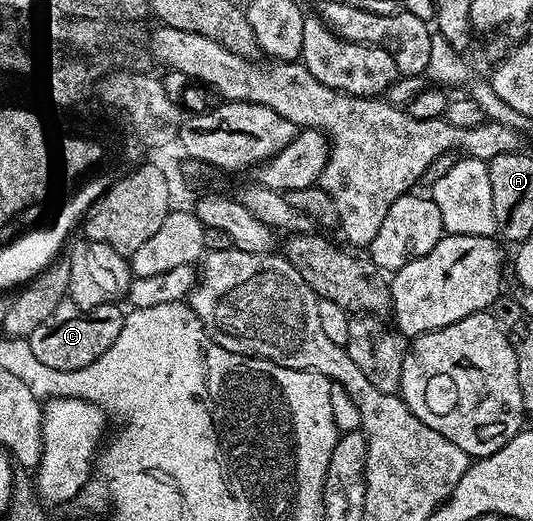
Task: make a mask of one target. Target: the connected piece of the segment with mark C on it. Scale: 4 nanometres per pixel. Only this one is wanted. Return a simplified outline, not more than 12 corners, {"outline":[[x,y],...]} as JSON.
{"outline":[[62,300],[29,338],[64,372],[88,368],[117,342],[118,303]]}

